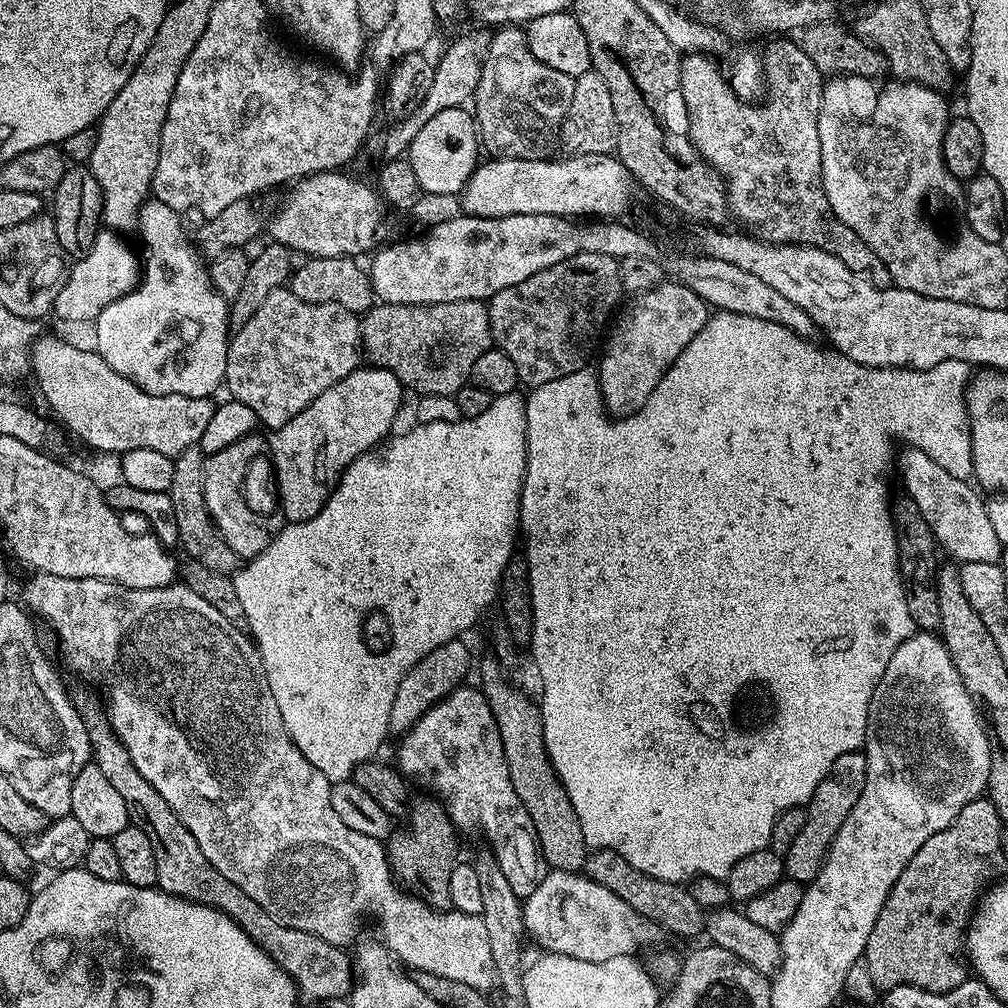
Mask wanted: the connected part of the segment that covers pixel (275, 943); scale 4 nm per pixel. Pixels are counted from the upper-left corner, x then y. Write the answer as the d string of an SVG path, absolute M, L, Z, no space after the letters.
M88 692L75 693L74 703L84 719L88 731L88 741L92 743L91 759L102 770L102 775L114 785L114 790L126 801L128 818L131 824L150 838L154 849L154 862L158 865L156 887L166 894L189 900L195 904L205 904L217 908L235 922L245 934L260 947L267 956L296 984L296 991L309 1002L318 1000L343 1000L352 991L354 983L354 960L348 956L339 944L331 944L314 934L306 934L306 930L294 930L294 926L282 926L250 894L238 890L230 878L218 874L214 866L202 854L202 846L194 842L194 834L186 830L182 818L170 810L170 802L134 770L134 762L130 762L130 754L126 754L126 746L114 734L112 723L108 720L105 705L100 704Z

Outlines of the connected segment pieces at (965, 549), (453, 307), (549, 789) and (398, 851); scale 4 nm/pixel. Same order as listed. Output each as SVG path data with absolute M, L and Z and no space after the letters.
M907 446L899 449L894 460L894 468L897 473L900 471L900 480L904 483L905 490L908 491L905 492L907 499L913 500L918 506L922 518L926 518L926 526L930 526L930 530L934 534L937 545L943 551L945 548L953 556L953 561L960 564L966 562L990 562L995 564L1001 559L999 556L1002 552L1002 546L998 542L997 535L994 534L992 523L990 523L990 514L988 513L985 497L980 497L979 494L981 495L981 493L969 481L954 478L954 474L946 474L946 470L942 470L942 466L938 466L938 462L934 462L922 450Z
M482 300L445 304L373 303L360 322L360 342L369 365L385 368L405 389L424 396L455 397L469 383L474 362L494 347L488 305Z
M495 659L482 661L479 683L502 738L502 750L506 754L510 782L514 782L514 794L518 794L522 806L526 806L526 814L530 814L530 822L536 831L536 844L545 865L558 872L580 872L589 858L590 849L584 840L578 816L574 814L574 806L570 806L566 790L556 777L548 757L537 701L527 700L514 685L507 684L500 670L501 665Z
M413 799L406 812L408 832L400 832L400 830L396 830L388 837L386 841L388 865L392 868L393 877L395 877L401 885L407 886L411 889L415 895L419 896L424 903L429 904L431 908L444 910L452 903L452 899L450 898L450 874L458 862L459 856L456 855L459 854L460 848L456 845L456 828L452 825L451 818L448 817L451 816L449 811L439 799L428 799L432 800Z

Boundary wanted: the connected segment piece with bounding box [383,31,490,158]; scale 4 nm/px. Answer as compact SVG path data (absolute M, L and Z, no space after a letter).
M487 31L484 32L466 33L445 50L444 57L440 61L438 59L435 61L434 82L430 82L430 94L426 94L426 98L422 98L422 106L418 106L418 110L414 114L397 119L396 125L385 134L385 153L383 154L385 157L403 157L408 151L410 142L414 142L414 134L418 134L418 130L422 130L422 126L426 126L426 122L430 122L430 118L434 118L434 114L438 114L441 110L467 105L475 97L476 87L482 78L484 57L488 55L490 36Z

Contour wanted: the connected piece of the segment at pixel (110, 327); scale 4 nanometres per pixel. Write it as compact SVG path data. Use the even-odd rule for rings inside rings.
M155 198L144 201L140 211L138 233L148 249L142 252L140 283L122 298L110 302L94 321L96 327L95 351L118 374L133 380L142 390L155 396L182 394L190 398L211 397L216 387L224 384L226 354L230 329L229 301L212 289L212 279L199 251L184 237L181 217L166 202Z

